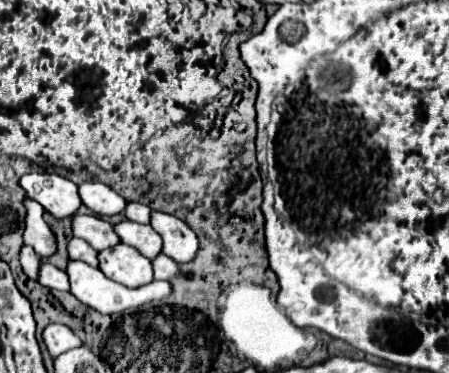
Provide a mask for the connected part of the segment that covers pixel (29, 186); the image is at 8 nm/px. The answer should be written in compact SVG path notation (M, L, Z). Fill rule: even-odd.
M30 173L22 175L18 183L24 189L26 197L38 201L44 211L48 211L56 219L72 217L82 205L78 199L78 187L60 175Z

